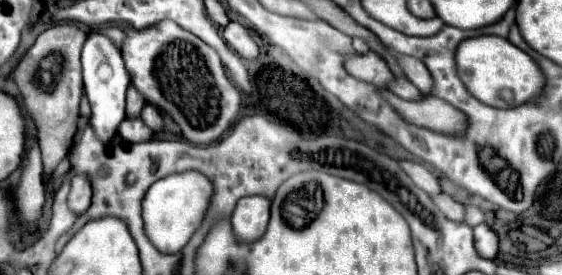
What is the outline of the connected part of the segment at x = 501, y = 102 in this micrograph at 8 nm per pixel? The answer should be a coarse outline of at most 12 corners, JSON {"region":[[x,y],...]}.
{"region":[[504,37],[462,41],[456,63],[490,107],[544,93],[540,65]]}

